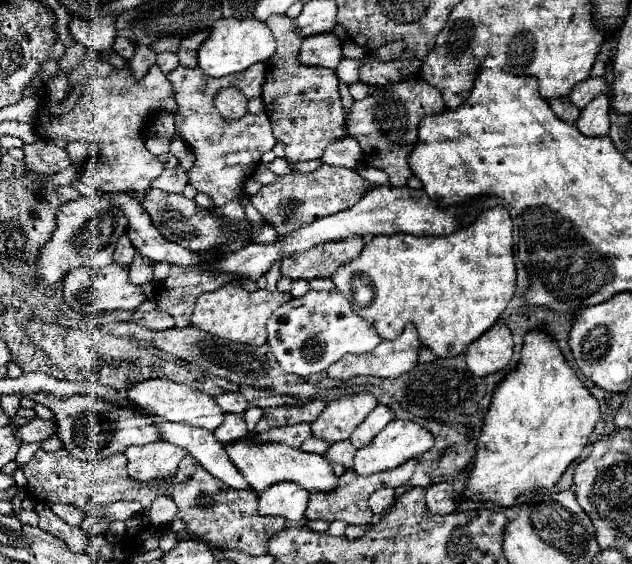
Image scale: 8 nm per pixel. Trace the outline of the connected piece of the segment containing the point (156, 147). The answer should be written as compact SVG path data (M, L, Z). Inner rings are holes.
M155 135L147 138L147 148L149 148L149 152L153 152L155 156L167 154L167 152L169 152L169 144L171 144L171 140L167 140L167 138L163 138L163 136Z

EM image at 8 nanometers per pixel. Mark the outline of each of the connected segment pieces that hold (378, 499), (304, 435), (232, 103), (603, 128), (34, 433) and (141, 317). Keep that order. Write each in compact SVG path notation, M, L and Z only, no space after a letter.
M381 488L369 496L369 508L373 514L385 512L395 502L395 490L393 488Z
M293 424L293 426L281 426L281 428L273 428L269 432L257 434L255 438L261 442L285 442L287 446L299 448L307 438L311 438L311 424Z
M223 88L215 94L215 108L227 120L241 118L243 114L247 114L247 98L239 88Z
M601 94L593 98L575 124L585 136L605 136L609 132L609 96Z
M33 418L29 424L19 428L19 436L23 442L43 442L51 438L57 432L55 420L43 420L43 418Z
M137 310L133 314L131 322L137 322L137 324L141 324L145 328L151 328L151 330L167 330L167 328L175 326L173 316L165 316L163 312L157 312L157 310L153 310L153 312L139 312Z

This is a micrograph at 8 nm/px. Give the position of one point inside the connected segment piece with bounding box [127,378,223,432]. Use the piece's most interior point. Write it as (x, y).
(177, 403)

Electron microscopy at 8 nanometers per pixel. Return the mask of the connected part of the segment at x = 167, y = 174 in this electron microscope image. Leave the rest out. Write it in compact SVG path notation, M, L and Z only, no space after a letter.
M177 166L177 168L171 168L171 170L163 170L163 174L151 184L151 188L181 194L185 184L187 184L187 172L181 166Z

